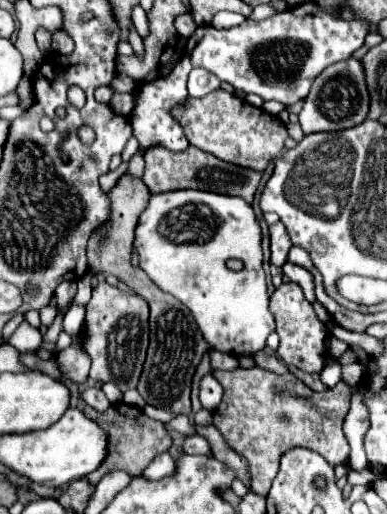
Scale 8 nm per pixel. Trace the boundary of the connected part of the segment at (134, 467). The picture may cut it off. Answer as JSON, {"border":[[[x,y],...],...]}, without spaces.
{"border":[[[113,403],[103,413],[97,413],[89,405],[85,407],[83,413],[89,415],[91,419],[97,419],[97,423],[101,423],[101,427],[105,427],[107,435],[109,435],[109,459],[105,461],[105,467],[101,467],[93,475],[89,475],[89,481],[95,483],[95,485],[99,483],[99,479],[103,475],[107,475],[109,471],[117,471],[117,469],[127,471],[133,477],[141,475],[143,469],[153,461],[153,457],[159,455],[159,453],[165,453],[171,445],[171,437],[167,435],[167,429],[163,427],[163,423],[147,417],[143,413],[143,409],[137,409],[137,407],[131,407],[131,405],[125,405],[125,403]]]}

